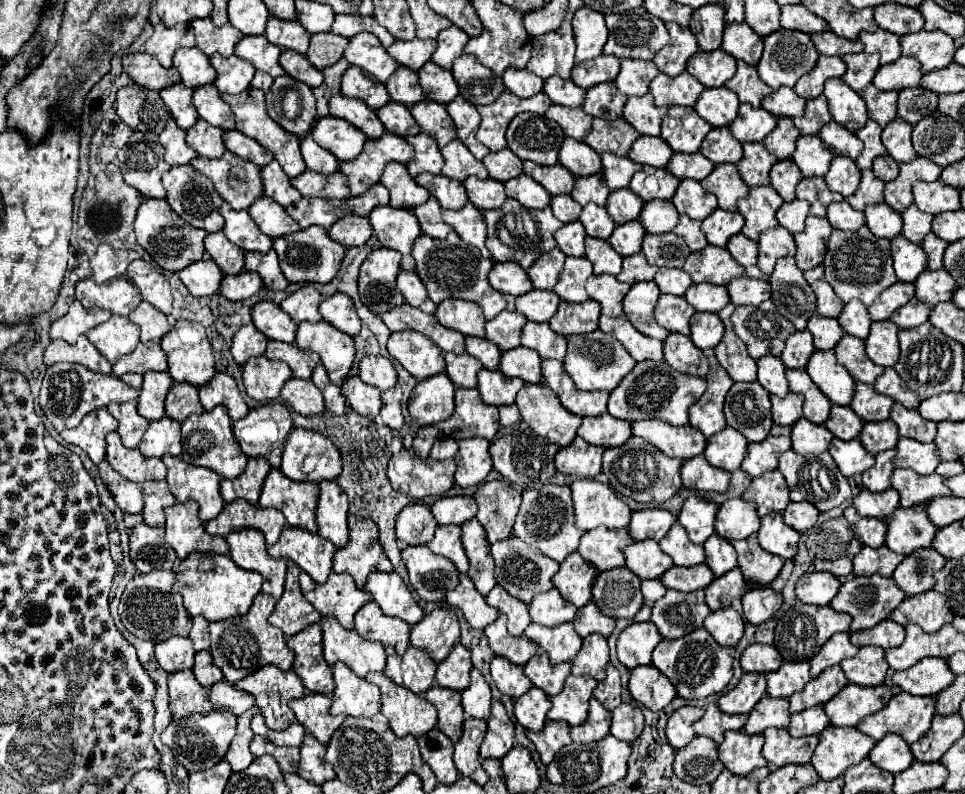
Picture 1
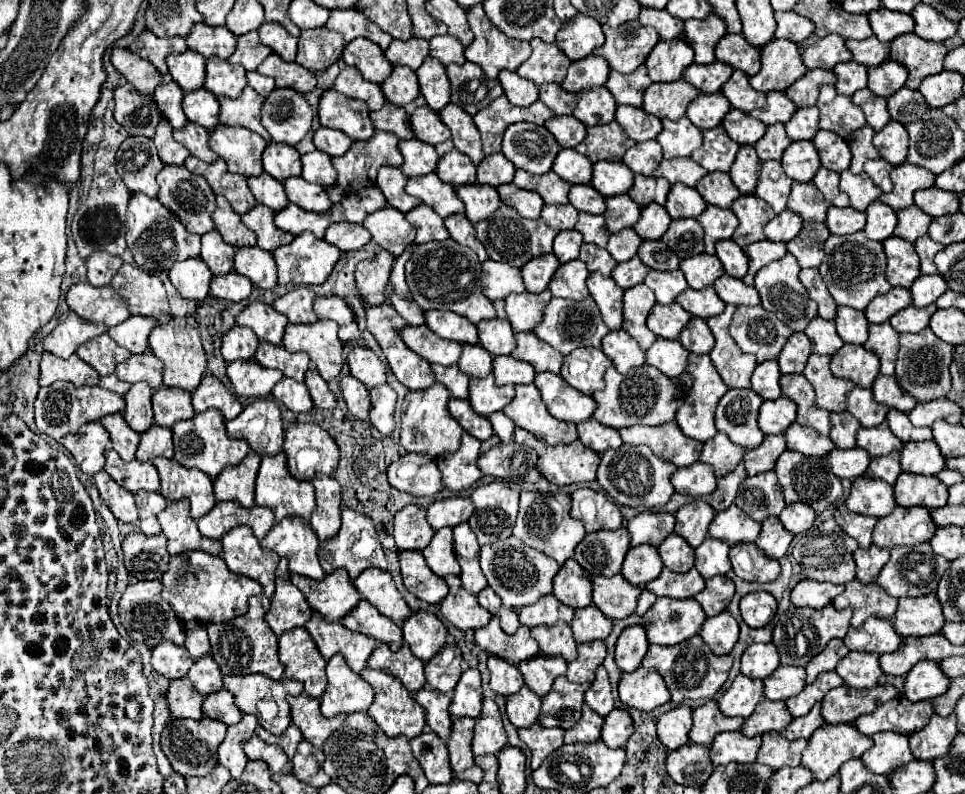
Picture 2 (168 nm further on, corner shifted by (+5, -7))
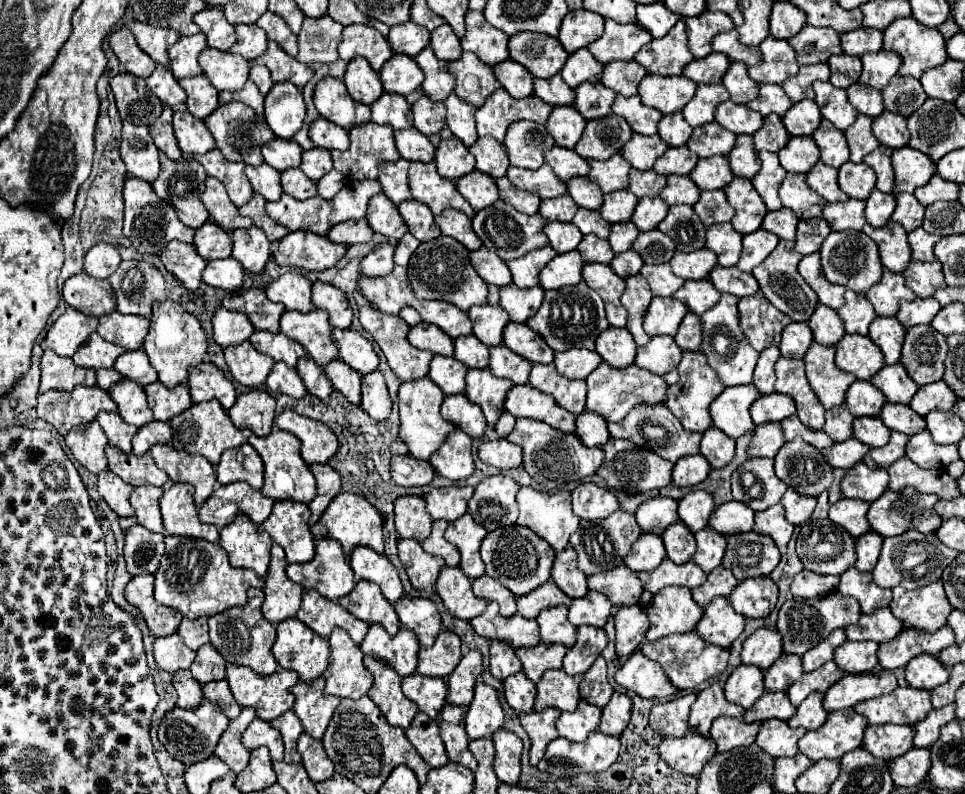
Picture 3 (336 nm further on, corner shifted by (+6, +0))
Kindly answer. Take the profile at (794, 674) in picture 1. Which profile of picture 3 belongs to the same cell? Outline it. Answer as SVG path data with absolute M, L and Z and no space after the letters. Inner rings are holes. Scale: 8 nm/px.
M782 654L764 674L766 692L786 692L802 674L804 674L802 658Z

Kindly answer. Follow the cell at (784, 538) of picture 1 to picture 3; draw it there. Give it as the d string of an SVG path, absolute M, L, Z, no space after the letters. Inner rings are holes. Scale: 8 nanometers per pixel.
M776 504L776 506L756 514L754 532L770 536L776 542L776 546L782 548L782 546L788 544L788 540L790 540L790 536L794 532L794 526L784 518L782 504Z

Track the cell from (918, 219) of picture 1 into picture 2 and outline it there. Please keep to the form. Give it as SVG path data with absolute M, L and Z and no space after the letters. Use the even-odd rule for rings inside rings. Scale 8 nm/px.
M911 205L907 209L897 211L897 227L895 227L895 235L905 239L905 241L917 241L921 235L927 233L931 217L925 215L917 205Z

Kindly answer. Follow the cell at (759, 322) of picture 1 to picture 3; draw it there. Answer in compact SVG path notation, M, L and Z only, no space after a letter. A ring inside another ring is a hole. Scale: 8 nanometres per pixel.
M756 292L754 296L742 298L738 302L738 318L744 336L758 352L768 346L778 346L782 330L792 322L786 314L774 308L762 292Z

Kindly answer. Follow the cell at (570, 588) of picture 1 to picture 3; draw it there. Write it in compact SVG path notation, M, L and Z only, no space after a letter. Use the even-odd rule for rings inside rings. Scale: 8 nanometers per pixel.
M568 546L560 554L556 554L556 560L552 566L552 580L572 600L586 596L586 592L588 592L586 574L578 568L576 552L572 546Z

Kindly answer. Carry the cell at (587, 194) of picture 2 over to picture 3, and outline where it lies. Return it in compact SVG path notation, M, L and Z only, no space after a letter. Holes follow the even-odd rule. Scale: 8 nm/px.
M588 178L568 180L568 194L574 198L574 202L580 208L588 208L588 210L600 210L604 198L600 188L596 188L596 184L592 184Z

